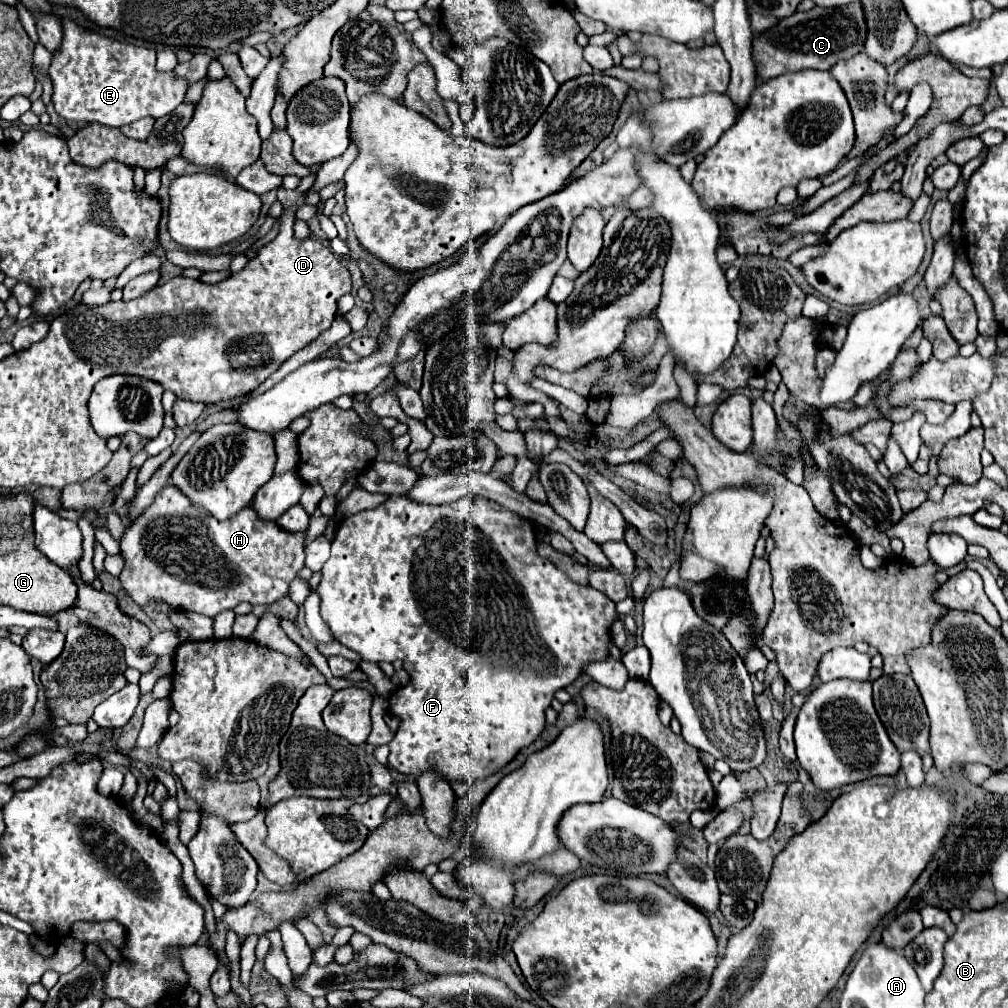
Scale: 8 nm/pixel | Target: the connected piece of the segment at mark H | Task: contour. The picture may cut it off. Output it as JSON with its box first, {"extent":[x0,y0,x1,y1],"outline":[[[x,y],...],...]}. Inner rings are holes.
{"extent":[119,484,307,616],"outline":[[[169,484],[155,496],[155,502],[125,530],[121,538],[121,552],[127,566],[119,580],[125,592],[141,608],[145,608],[149,600],[159,600],[175,606],[177,610],[217,616],[219,612],[231,610],[241,602],[249,602],[253,606],[271,604],[281,596],[287,596],[289,582],[305,564],[305,536],[307,530],[289,534],[287,530],[281,530],[277,522],[261,522],[253,504],[245,506],[237,516],[221,522],[207,514],[201,506],[195,506],[191,500],[187,500],[187,496],[183,496],[177,486]],[[197,582],[211,590],[197,590]]]}

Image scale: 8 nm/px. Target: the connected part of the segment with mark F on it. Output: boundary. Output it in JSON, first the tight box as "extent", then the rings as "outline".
{"extent":[315,494,617,784],"outline":[[[467,494],[451,504],[441,506],[415,504],[411,500],[405,500],[403,496],[391,496],[377,508],[353,514],[339,524],[331,542],[331,556],[321,572],[323,580],[315,588],[315,592],[321,598],[321,618],[331,628],[333,636],[343,646],[361,654],[361,658],[367,662],[393,663],[401,660],[403,668],[411,676],[409,684],[405,688],[397,688],[389,698],[389,710],[401,718],[399,730],[389,742],[389,764],[401,774],[419,776],[427,768],[433,768],[447,780],[467,780],[469,784],[495,774],[507,762],[511,762],[521,748],[527,748],[541,734],[541,730],[545,728],[545,710],[551,706],[553,694],[569,686],[581,674],[581,666],[585,662],[603,660],[609,656],[609,626],[617,618],[615,604],[603,592],[591,586],[575,584],[553,562],[541,558],[537,554],[535,526],[531,520],[483,496]]]}

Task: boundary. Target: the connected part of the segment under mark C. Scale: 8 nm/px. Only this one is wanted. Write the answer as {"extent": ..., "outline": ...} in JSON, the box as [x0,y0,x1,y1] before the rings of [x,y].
{"extent":[753,2,867,82],"outline":[[[853,2],[839,8],[819,8],[809,12],[795,12],[789,18],[781,18],[775,26],[763,34],[753,36],[753,62],[757,64],[757,76],[761,82],[777,78],[787,72],[799,70],[829,70],[837,60],[851,58],[863,50],[867,36],[865,16],[861,2]]]}

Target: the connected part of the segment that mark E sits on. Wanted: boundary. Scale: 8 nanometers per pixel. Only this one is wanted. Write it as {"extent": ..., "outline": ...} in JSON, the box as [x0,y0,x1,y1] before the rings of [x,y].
{"extent":[49,18,189,128],"outline":[[[63,18],[61,26],[63,40],[59,50],[53,52],[49,66],[53,82],[51,104],[61,118],[69,122],[97,122],[121,128],[139,118],[161,118],[185,100],[189,88],[187,82],[175,78],[175,72],[157,72],[153,48],[107,38],[79,26],[71,18]]]}

